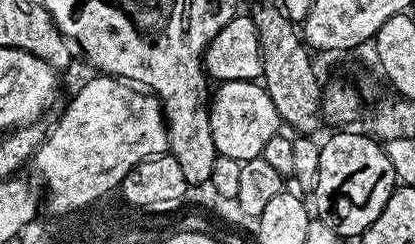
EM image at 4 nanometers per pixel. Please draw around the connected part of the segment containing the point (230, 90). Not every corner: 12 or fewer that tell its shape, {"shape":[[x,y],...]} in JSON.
{"shape":[[226,80],[209,104],[218,157],[250,160],[281,115],[260,83]]}

